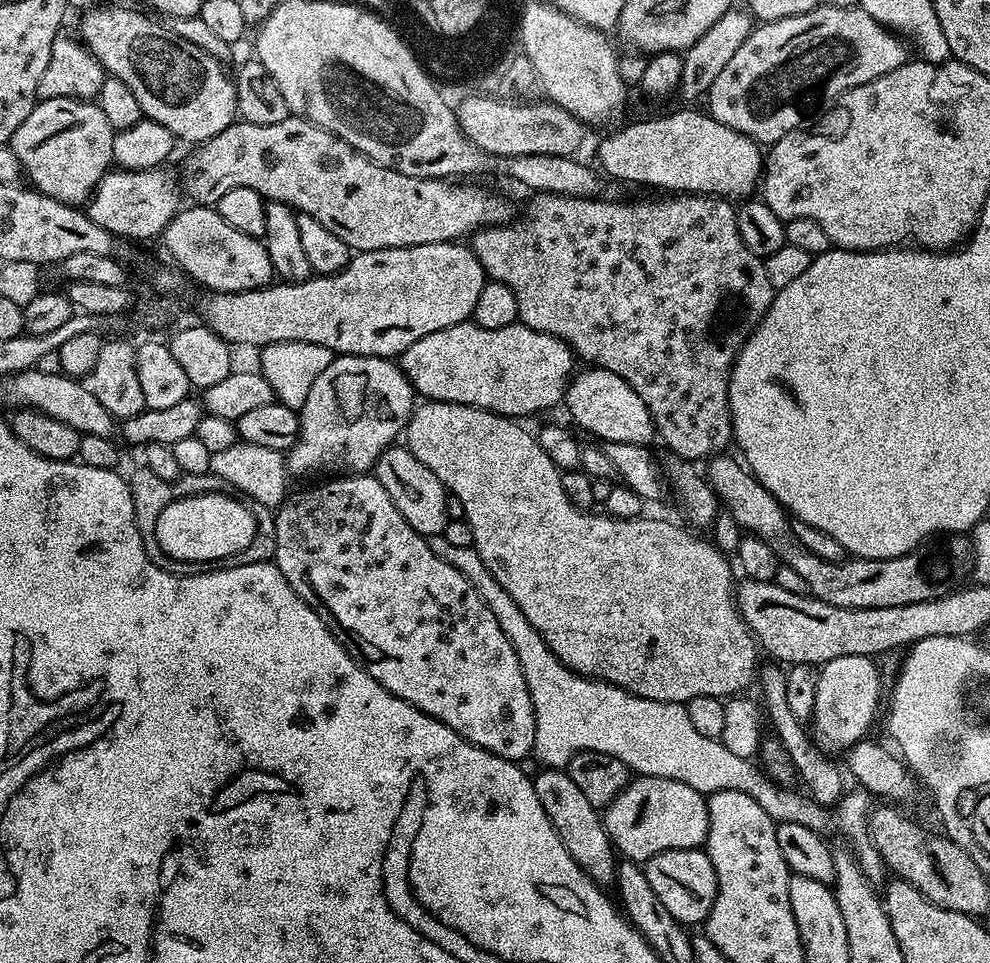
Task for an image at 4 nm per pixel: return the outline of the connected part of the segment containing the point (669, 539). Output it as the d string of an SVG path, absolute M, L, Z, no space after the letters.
M428 400L424 405L413 411L408 419L406 429L406 447L412 451L414 458L422 462L422 466L430 466L434 474L448 489L449 493L460 503L463 519L474 530L474 542L472 547L486 562L486 570L494 574L501 593L508 596L516 603L518 611L524 615L525 625L528 628L538 630L546 642L548 649L553 652L563 664L572 668L579 676L590 676L594 680L605 680L608 684L618 686L635 696L650 698L667 704L687 705L689 700L699 696L718 696L721 698L735 697L743 693L743 688L748 688L758 676L756 666L756 652L758 645L756 637L746 626L746 622L740 617L740 611L736 605L736 590L734 579L732 580L732 568L728 565L729 557L716 549L711 539L702 540L695 536L695 531L687 532L668 520L648 520L647 515L637 516L635 520L614 520L607 514L591 516L588 510L575 508L566 498L566 490L562 490L560 481L561 469L542 450L539 439L532 436L523 428L523 423L507 416L497 416L494 412L488 412L485 408L471 408L465 404L448 404L444 400Z

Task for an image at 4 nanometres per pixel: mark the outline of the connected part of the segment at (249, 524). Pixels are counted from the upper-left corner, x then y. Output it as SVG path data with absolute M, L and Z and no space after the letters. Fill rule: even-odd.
M196 494L175 497L165 504L155 523L154 542L180 562L222 562L238 552L245 553L256 533L257 515L226 494Z

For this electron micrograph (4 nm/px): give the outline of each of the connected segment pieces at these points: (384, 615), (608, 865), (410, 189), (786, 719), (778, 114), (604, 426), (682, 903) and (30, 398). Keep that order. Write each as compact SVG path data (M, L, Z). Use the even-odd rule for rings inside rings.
M340 474L335 478L328 478L325 484L317 488L308 488L305 492L289 491L284 497L282 505L275 509L276 517L276 551L274 563L280 573L290 582L292 589L316 611L318 618L326 622L326 626L338 638L338 642L355 660L361 668L370 674L370 678L377 680L382 687L390 690L398 698L410 702L418 710L433 716L438 722L450 726L450 730L466 738L471 744L477 744L495 756L519 762L524 757L533 755L532 747L536 737L536 715L530 698L530 690L526 686L526 678L522 674L522 666L518 662L518 654L514 654L514 646L510 646L510 638L506 628L500 625L500 616L486 606L486 602L474 590L474 586L450 562L442 562L434 550L430 550L427 539L419 536L398 514L398 506L390 502L390 494L376 480L372 474Z
M559 768L540 770L532 777L532 785L538 794L538 802L542 802L542 810L546 810L546 818L550 818L558 838L572 855L572 860L578 862L580 869L597 884L611 885L616 879L618 853L604 828L601 813L590 802L590 798L586 798L586 794L578 790L574 778L570 778L567 771Z
M291 114L282 122L274 122L270 126L233 122L222 130L222 134L193 147L191 151L184 164L182 188L193 205L214 206L226 190L249 188L263 196L265 201L282 202L299 215L322 222L330 234L342 238L342 242L356 252L456 242L471 237L481 228L491 228L507 217L504 215L508 212L508 204L496 192L467 192L464 188L455 188L452 185L455 183L447 179L427 180L407 176L374 163L369 156L351 148L333 132Z
M776 664L761 669L758 676L758 684L762 686L762 694L768 706L766 707L767 719L772 722L773 733L779 738L786 748L786 752L790 756L790 760L794 762L795 770L799 779L808 786L811 799L821 807L835 807L845 795L846 785L844 786L844 778L841 772L836 768L832 759L816 742L811 735L806 732L807 727L794 717L791 713L790 706L786 701L786 680L785 671ZM806 728L806 730L805 730Z
M821 3L819 8L806 14L761 23L753 27L722 74L714 78L714 86L706 93L706 111L722 126L738 130L761 146L771 146L790 134L790 130L804 127L809 118L823 112L846 90L862 86L862 82L874 82L874 78L882 78L882 74L890 74L890 70L909 63L909 49L906 44L904 49L903 43L892 29L882 27L859 6L843 8Z
M588 366L585 372L577 371L573 375L563 403L568 404L568 412L576 419L580 428L585 428L597 441L617 444L630 442L631 444L651 445L654 440L654 425L650 418L650 410L646 410L646 402L634 394L634 390L618 374L605 368Z
M703 847L686 850L662 850L662 854L654 854L643 865L644 873L654 889L654 894L665 904L666 910L674 914L678 923L685 926L703 925L708 919L714 900L718 894L718 878L714 870L714 862L710 862L707 851Z
M29 370L16 372L13 376L3 377L4 400L12 404L13 409L37 408L42 414L50 414L50 418L58 418L58 422L66 422L66 426L74 426L85 436L111 437L117 431L118 424L106 408L98 402L87 383L79 379L61 374L59 371L46 372Z

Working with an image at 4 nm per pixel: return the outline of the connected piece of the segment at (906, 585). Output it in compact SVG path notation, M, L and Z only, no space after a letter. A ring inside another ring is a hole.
M717 454L706 464L706 480L716 493L723 511L732 515L734 522L738 522L745 533L762 538L762 542L774 550L781 565L796 571L810 585L812 595L822 602L830 602L830 606L881 608L937 600L939 596L953 591L961 583L960 579L964 575L968 576L973 567L972 541L964 534L929 539L919 544L914 552L907 552L898 558L849 558L842 562L826 562L810 554L810 550L806 550L806 546L793 537L793 521L776 501L774 494L770 494L770 490L766 490L766 486L762 486L762 482L758 482L739 459L736 461L728 455Z

